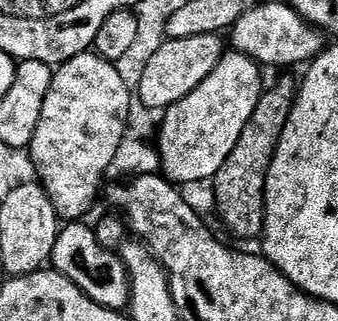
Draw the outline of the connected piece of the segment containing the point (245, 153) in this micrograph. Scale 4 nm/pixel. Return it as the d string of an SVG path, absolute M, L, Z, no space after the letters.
M282 78L274 87L263 89L258 102L254 105L250 119L244 124L236 148L224 160L220 172L212 179L214 202L218 205L218 218L238 238L259 237L264 226L264 191L266 189L266 169L278 146L286 115L294 105L296 82Z

